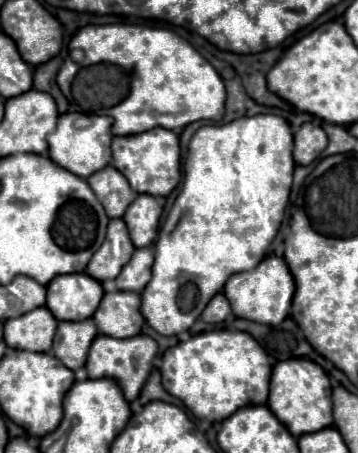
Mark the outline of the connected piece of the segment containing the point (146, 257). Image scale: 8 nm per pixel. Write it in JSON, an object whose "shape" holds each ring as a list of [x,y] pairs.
{"shape":[[[136,248],[130,262],[124,266],[124,270],[116,278],[118,290],[142,292],[144,286],[148,284],[148,278],[150,278],[152,258],[154,258],[154,254],[150,248]]]}

